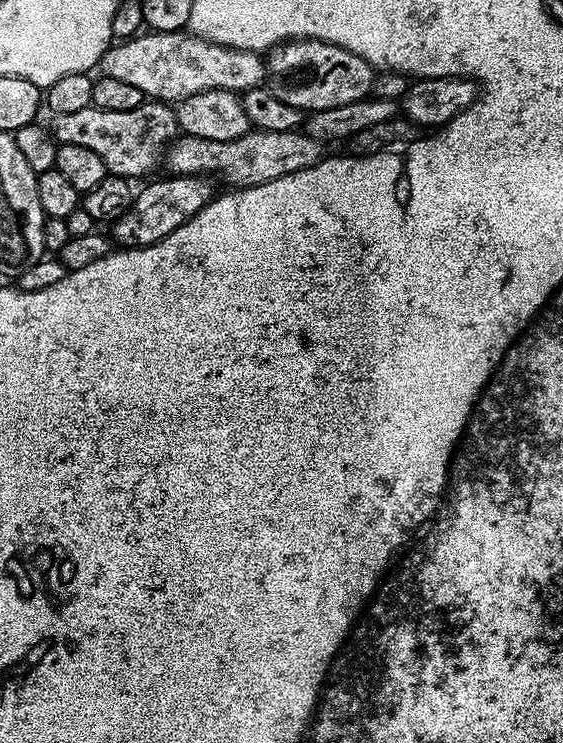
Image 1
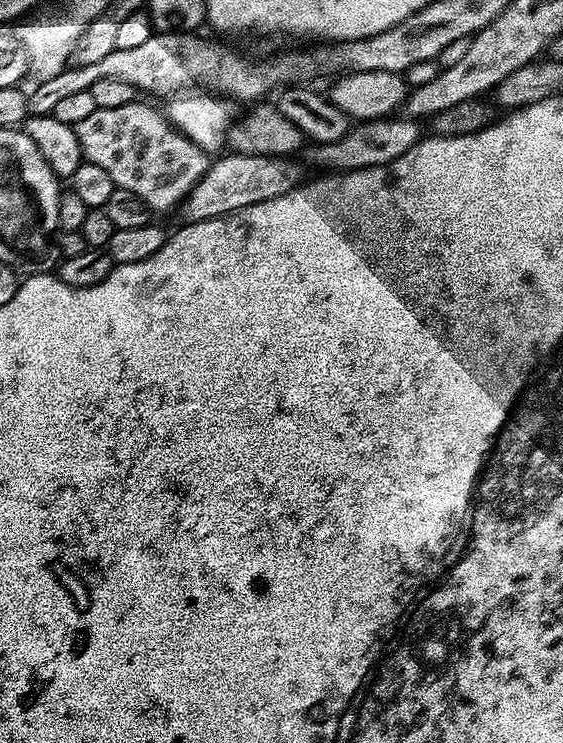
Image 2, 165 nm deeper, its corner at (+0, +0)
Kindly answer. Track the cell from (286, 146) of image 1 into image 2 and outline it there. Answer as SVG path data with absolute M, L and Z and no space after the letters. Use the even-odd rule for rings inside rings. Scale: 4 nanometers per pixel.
M393 114L383 116L377 120L361 120L349 127L348 133L338 142L326 142L325 144L312 144L307 149L308 156L317 164L320 170L331 170L336 174L373 168L374 166L386 166L394 162L394 158L402 158L406 150L410 150L422 139L421 125L417 121Z

